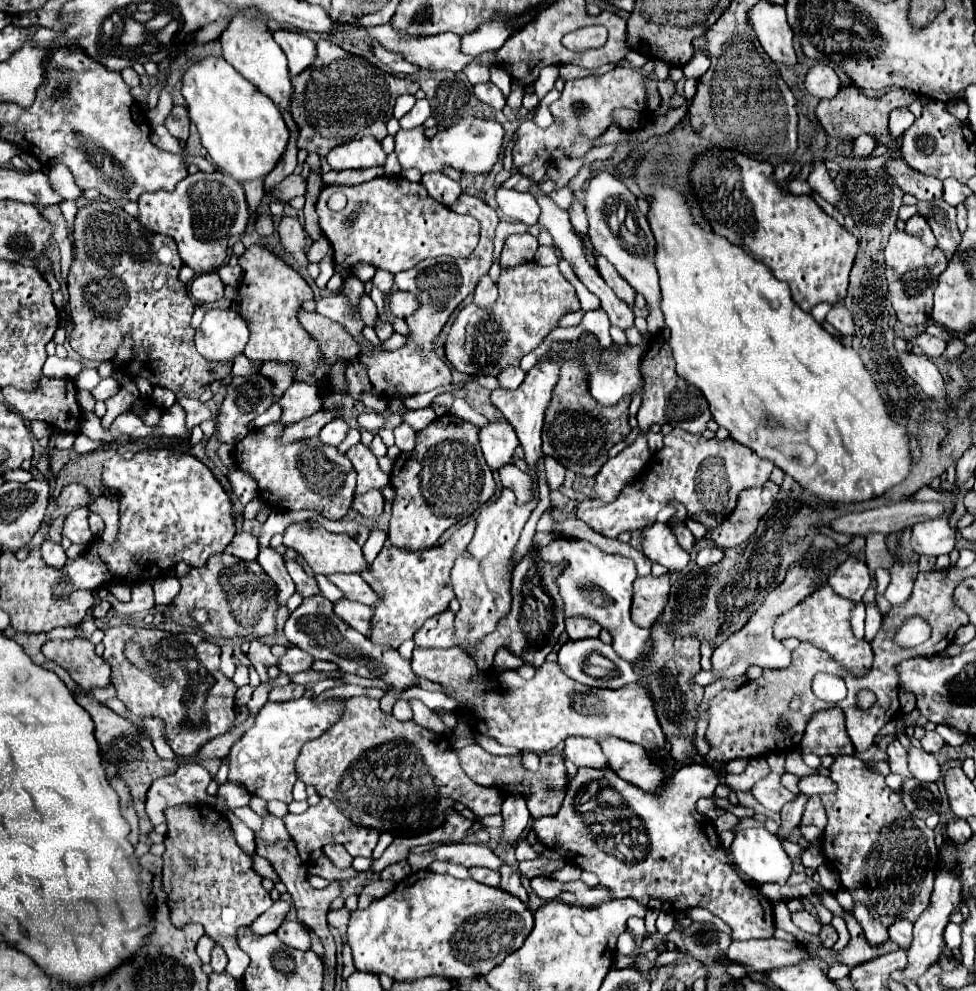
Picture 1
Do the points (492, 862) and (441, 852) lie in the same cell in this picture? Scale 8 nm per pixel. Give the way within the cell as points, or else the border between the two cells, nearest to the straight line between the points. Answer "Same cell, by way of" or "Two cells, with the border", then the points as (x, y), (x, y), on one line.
Same cell, by way of (467, 851)

